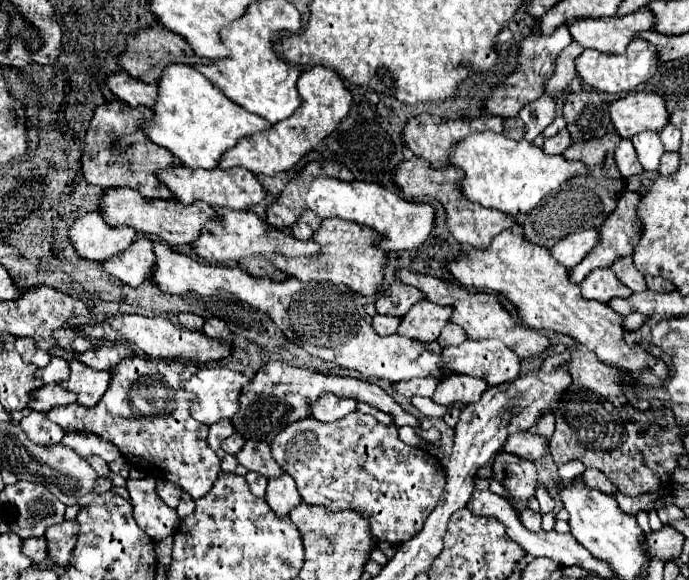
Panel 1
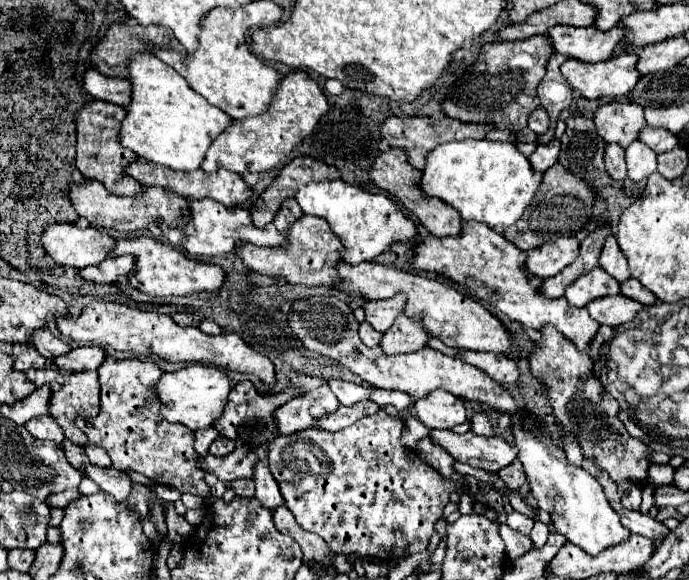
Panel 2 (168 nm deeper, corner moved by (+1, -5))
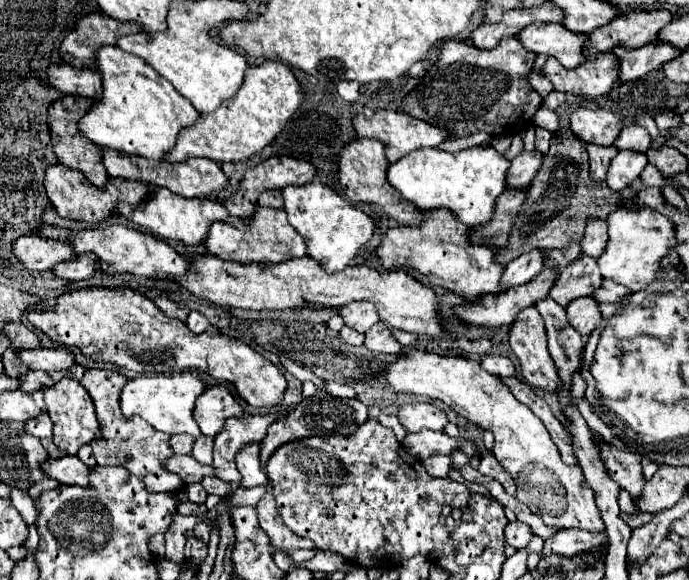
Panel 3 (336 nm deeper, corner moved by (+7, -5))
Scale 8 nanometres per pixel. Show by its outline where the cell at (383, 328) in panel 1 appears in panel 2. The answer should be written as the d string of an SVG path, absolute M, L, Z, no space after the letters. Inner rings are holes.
M367 321L359 325L359 337L361 341L367 345L367 347L377 347L383 339L383 333L381 331L375 331Z

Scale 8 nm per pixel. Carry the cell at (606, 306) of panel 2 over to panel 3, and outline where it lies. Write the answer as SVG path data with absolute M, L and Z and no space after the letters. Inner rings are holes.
M591 297L573 299L565 309L567 309L569 325L571 325L575 331L579 331L583 337L589 337L591 331L601 325L599 305L597 305L597 301L593 301Z

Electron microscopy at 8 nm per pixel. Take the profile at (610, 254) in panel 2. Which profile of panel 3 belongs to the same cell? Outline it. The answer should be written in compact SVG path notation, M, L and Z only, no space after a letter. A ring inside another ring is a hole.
M591 219L585 225L585 237L583 237L583 251L593 255L593 259L597 259L603 251L603 247L607 245L607 223L603 219Z

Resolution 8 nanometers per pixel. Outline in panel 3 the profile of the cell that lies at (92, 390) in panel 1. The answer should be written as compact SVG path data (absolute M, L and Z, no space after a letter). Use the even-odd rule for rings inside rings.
M63 377L53 387L45 387L43 393L45 393L45 403L47 403L47 413L53 421L53 443L57 445L59 451L63 451L67 455L77 455L81 445L91 443L93 439L101 437L99 423L95 417L95 407L91 403L91 397L87 395L85 387L81 387L79 381Z

